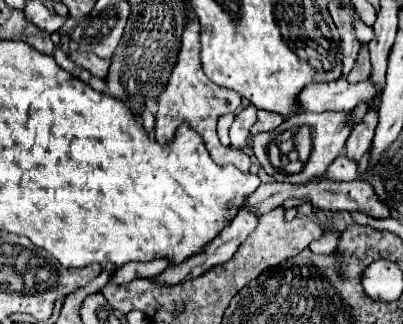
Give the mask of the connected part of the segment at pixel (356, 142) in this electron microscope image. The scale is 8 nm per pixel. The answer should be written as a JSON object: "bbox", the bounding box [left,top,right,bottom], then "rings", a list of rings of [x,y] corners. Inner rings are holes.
{"bbox":[345,111,377,159],"rings":[[[367,111],[367,115],[363,117],[361,123],[357,123],[347,139],[345,145],[345,155],[349,155],[349,159],[361,159],[369,147],[371,147],[371,139],[377,127],[377,113],[375,111]]]}

